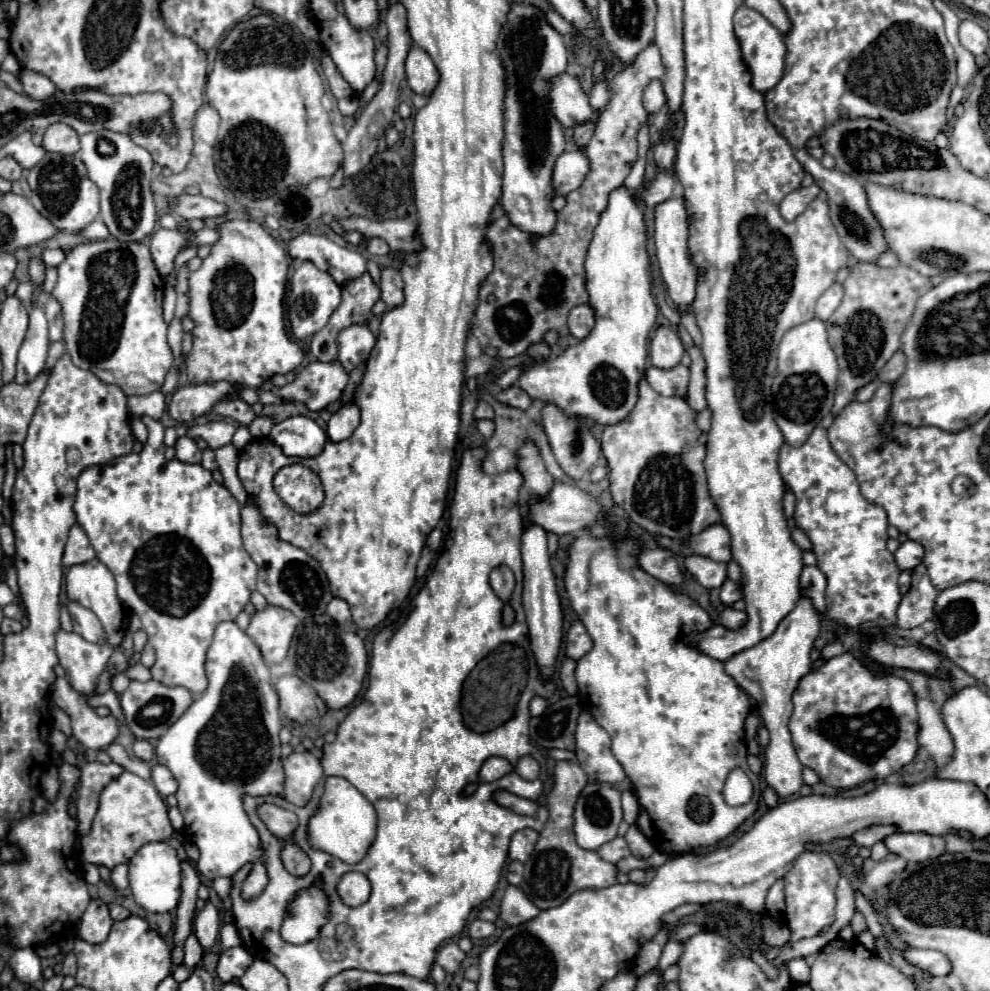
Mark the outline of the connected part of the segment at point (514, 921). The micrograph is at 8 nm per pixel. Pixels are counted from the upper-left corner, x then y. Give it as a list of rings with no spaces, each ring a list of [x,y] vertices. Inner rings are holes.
[[[507,886],[505,896],[499,907],[499,917],[503,918],[509,926],[523,924],[539,914],[539,908],[525,896],[525,892],[517,886]]]

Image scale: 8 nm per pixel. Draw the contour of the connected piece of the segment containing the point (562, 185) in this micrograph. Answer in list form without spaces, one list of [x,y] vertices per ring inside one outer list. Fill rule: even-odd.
[[[581,150],[563,152],[553,168],[553,192],[555,196],[567,196],[571,190],[577,190],[589,170],[589,160]]]

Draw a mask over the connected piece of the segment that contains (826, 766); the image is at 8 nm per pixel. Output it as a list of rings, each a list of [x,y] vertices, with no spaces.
[[[845,650],[841,656],[827,660],[821,668],[801,678],[793,694],[793,714],[789,720],[789,732],[793,736],[797,758],[803,766],[815,770],[819,778],[829,786],[853,788],[873,778],[885,778],[901,770],[915,758],[919,748],[917,718],[919,716],[915,706],[915,694],[907,680],[891,672],[883,672],[883,676],[879,676],[871,668],[863,666],[849,650]]]

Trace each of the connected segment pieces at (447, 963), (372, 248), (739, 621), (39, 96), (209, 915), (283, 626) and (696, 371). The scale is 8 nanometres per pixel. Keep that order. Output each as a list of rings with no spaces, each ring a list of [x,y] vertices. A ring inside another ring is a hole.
[[[449,942],[449,944],[445,944],[445,946],[439,948],[435,962],[441,964],[449,974],[453,974],[453,972],[459,970],[459,966],[461,966],[463,960],[465,960],[465,952],[455,942]]]
[[[371,238],[369,244],[367,244],[367,252],[373,254],[373,256],[379,256],[379,254],[389,254],[391,248],[387,246],[385,240],[381,240],[381,238]]]
[[[727,606],[727,608],[721,612],[721,624],[723,624],[725,628],[729,628],[729,630],[741,628],[741,626],[745,624],[745,620],[747,620],[747,614],[745,614],[743,610],[735,610],[735,608],[731,608],[731,606]]]
[[[21,68],[21,84],[23,84],[23,92],[35,100],[45,100],[55,92],[55,84],[49,78],[29,68]]]
[[[207,900],[205,908],[201,912],[197,912],[195,920],[193,920],[193,934],[197,936],[197,940],[203,948],[203,954],[207,954],[215,946],[215,940],[219,936],[219,926],[221,926],[219,912],[211,904],[211,900]]]
[[[269,606],[265,610],[257,610],[251,616],[247,634],[259,646],[267,664],[283,662],[295,632],[299,618],[289,614],[289,610],[281,610],[281,606]]]
[[[689,350],[691,356],[691,380],[689,380],[689,392],[687,392],[687,402],[695,412],[701,412],[707,406],[705,398],[705,360],[701,350]]]

